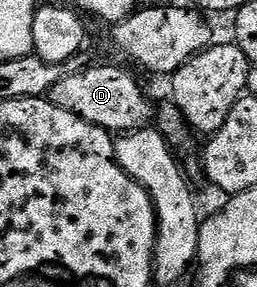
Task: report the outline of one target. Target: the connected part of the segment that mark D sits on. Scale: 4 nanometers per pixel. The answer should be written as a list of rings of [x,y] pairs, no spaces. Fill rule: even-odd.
[[[109,64],[103,65],[102,68],[86,66],[81,72],[65,76],[63,82],[55,82],[55,86],[51,86],[47,98],[52,104],[59,106],[59,110],[71,110],[71,114],[105,129],[110,134],[135,132],[139,128],[146,127],[155,116],[155,108],[149,105],[149,100],[145,97],[140,82],[131,73],[124,72],[121,68],[112,68]]]

